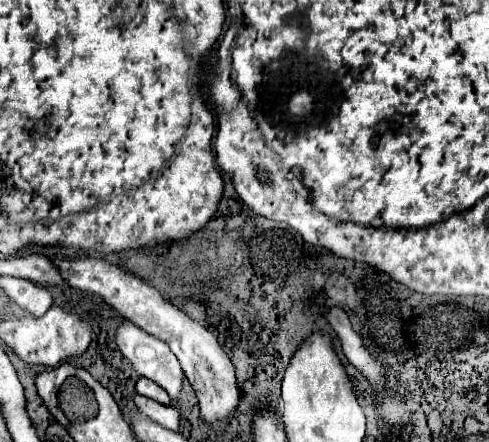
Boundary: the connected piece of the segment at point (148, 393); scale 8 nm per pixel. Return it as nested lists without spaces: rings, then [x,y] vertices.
[[[139,377],[137,383],[135,383],[135,389],[137,389],[139,395],[145,395],[145,397],[149,397],[149,399],[155,399],[155,401],[159,401],[159,403],[163,403],[163,405],[169,405],[169,403],[171,403],[171,397],[167,395],[167,391],[161,389],[157,383],[153,383],[151,379]]]

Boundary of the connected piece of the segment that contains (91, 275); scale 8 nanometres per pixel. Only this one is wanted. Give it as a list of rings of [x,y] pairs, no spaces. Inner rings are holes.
[[[53,257],[51,259],[59,269],[61,275],[73,285],[75,289],[95,293],[105,299],[107,305],[111,305],[115,311],[119,311],[125,319],[133,321],[147,333],[153,333],[155,337],[161,337],[175,357],[181,363],[181,369],[189,383],[193,385],[199,405],[201,405],[201,419],[207,425],[223,423],[223,419],[231,417],[239,403],[239,389],[235,383],[235,369],[225,355],[225,351],[219,347],[217,339],[213,333],[209,333],[203,325],[197,321],[189,319],[181,309],[173,307],[167,303],[157,289],[141,281],[139,277],[107,263],[105,259],[99,257],[77,257],[77,259],[67,259],[67,257]]]

